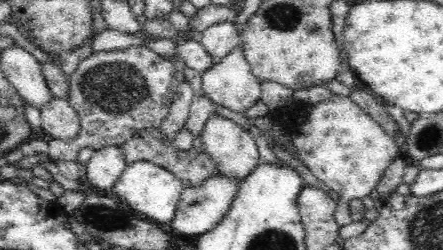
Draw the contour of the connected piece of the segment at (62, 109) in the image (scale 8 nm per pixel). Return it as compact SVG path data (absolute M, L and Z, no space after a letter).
M57 97L40 106L40 124L53 139L69 139L81 128L77 111L67 100Z

